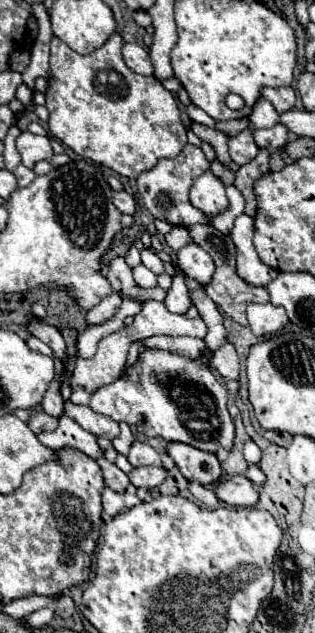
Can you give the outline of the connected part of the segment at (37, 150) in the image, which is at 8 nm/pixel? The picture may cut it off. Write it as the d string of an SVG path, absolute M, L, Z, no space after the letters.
M20 133L20 137L16 139L16 147L22 155L22 163L26 167L34 167L34 163L42 161L42 159L50 159L54 153L52 153L52 147L50 147L50 137L46 135L34 135L34 133Z

